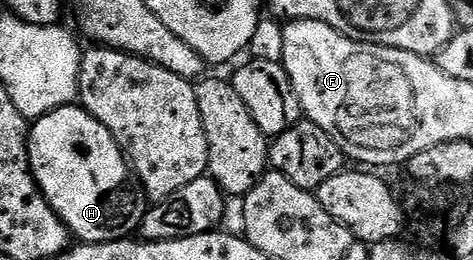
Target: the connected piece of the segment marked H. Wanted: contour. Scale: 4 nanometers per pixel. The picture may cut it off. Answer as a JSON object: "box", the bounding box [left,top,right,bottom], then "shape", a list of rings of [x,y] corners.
{"box":[28,106,146,244],"shape":[[[82,106],[56,108],[35,120],[28,134],[28,167],[46,202],[77,241],[97,244],[103,240],[123,240],[139,229],[146,211],[146,193],[134,179],[133,169],[110,130]]]}

